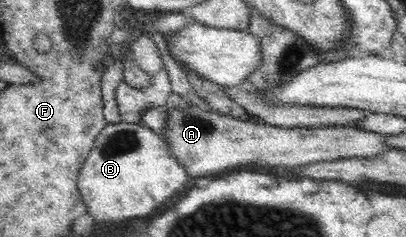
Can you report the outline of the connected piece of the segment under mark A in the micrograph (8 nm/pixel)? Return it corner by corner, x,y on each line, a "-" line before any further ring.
197,106
167,107
167,129
159,131
159,136
169,142
175,158
183,162
187,174
193,179
201,179
203,175
247,167
245,163
267,163
271,167
297,167
303,164
321,161
337,161
337,159
351,159
351,157
366,157
373,159
387,151
387,136
379,132
361,130
355,126
324,126
317,128
282,128
269,124
257,124
253,121
243,121
210,109
200,110

